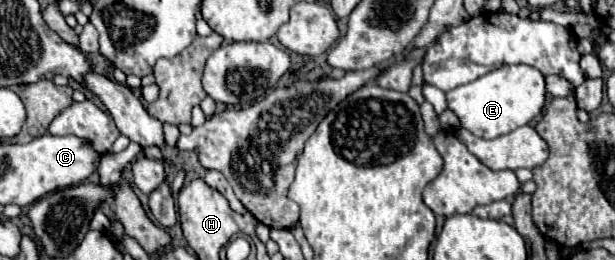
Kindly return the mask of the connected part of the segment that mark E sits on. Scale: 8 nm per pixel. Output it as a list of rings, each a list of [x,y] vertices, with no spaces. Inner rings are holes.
[[[527,64],[493,69],[495,68],[487,68],[487,72],[479,76],[481,78],[447,92],[449,108],[459,116],[461,126],[487,140],[529,124],[535,116],[541,114],[545,106],[545,76],[539,70]]]

